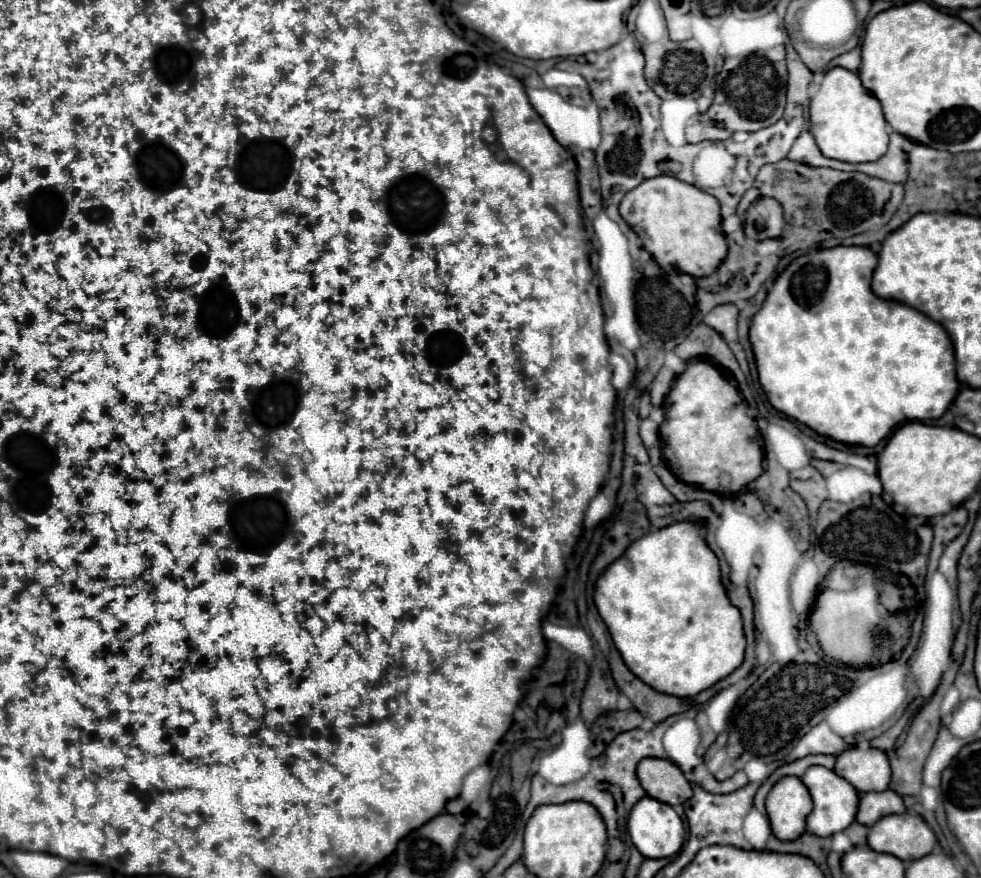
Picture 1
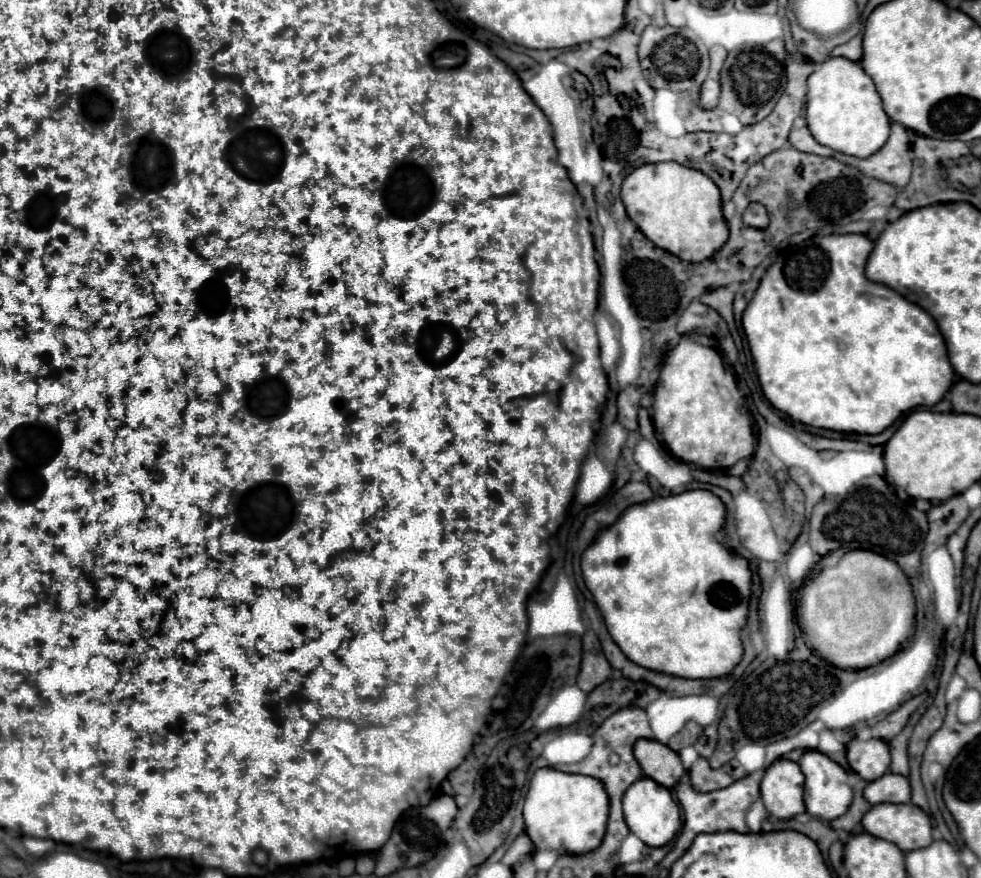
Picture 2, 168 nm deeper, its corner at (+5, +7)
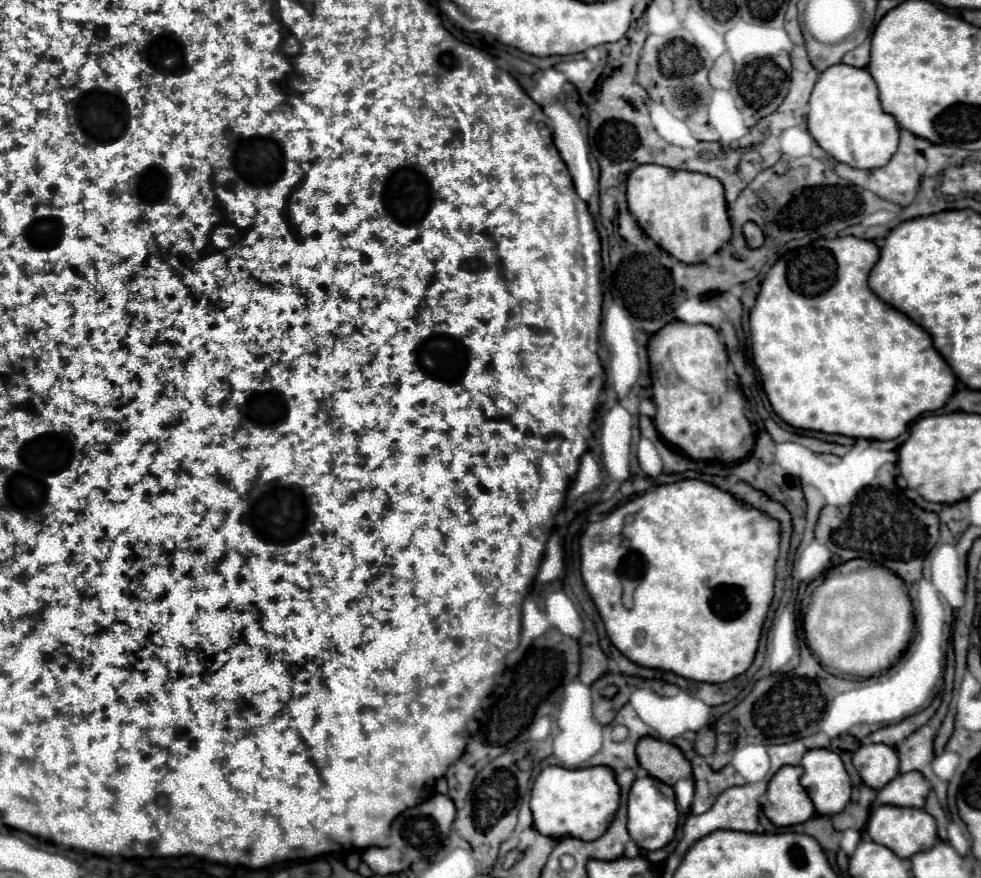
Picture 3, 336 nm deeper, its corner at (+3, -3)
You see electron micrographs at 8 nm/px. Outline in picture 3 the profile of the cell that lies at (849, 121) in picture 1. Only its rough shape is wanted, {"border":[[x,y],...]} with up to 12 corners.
{"border":[[821,72],[807,128],[851,168],[881,168],[899,126],[871,74]]}

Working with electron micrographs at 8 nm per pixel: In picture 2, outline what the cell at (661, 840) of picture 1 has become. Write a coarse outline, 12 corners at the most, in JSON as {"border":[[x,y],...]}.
{"border":[[641,778],[623,796],[629,830],[665,846],[681,830],[671,792]]}

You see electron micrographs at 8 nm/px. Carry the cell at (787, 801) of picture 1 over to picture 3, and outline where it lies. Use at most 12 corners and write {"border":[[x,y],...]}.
{"border":[[801,766],[779,768],[763,812],[779,828],[815,814]]}

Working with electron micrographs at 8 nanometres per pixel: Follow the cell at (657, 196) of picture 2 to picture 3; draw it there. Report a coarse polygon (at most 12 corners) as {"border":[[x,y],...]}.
{"border":[[643,164],[627,180],[641,230],[683,264],[731,238],[723,186]]}

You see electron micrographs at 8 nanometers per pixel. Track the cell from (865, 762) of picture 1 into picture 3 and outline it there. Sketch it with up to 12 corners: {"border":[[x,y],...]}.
{"border":[[863,744],[853,766],[869,788],[899,774],[899,758],[885,744]]}

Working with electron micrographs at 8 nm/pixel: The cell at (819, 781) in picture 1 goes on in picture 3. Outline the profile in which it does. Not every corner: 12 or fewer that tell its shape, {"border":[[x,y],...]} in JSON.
{"border":[[831,750],[803,756],[801,786],[819,816],[841,814],[851,780]]}

